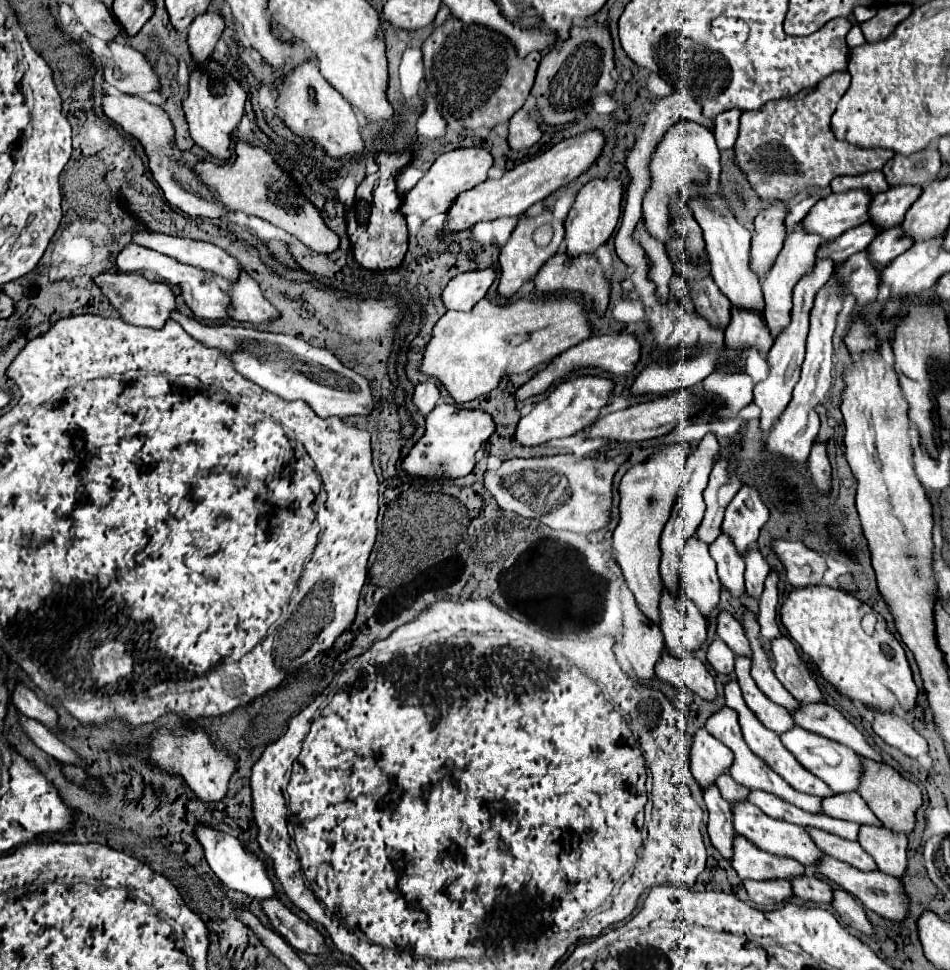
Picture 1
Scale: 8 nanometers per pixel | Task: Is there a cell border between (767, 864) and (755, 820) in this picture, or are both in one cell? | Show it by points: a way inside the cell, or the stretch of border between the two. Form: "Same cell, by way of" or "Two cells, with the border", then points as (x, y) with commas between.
Two cells, with the border (736, 834), (744, 835), (747, 839), (751, 840), (752, 844), (760, 847), (760, 850), (768, 851), (768, 854), (794, 859)

